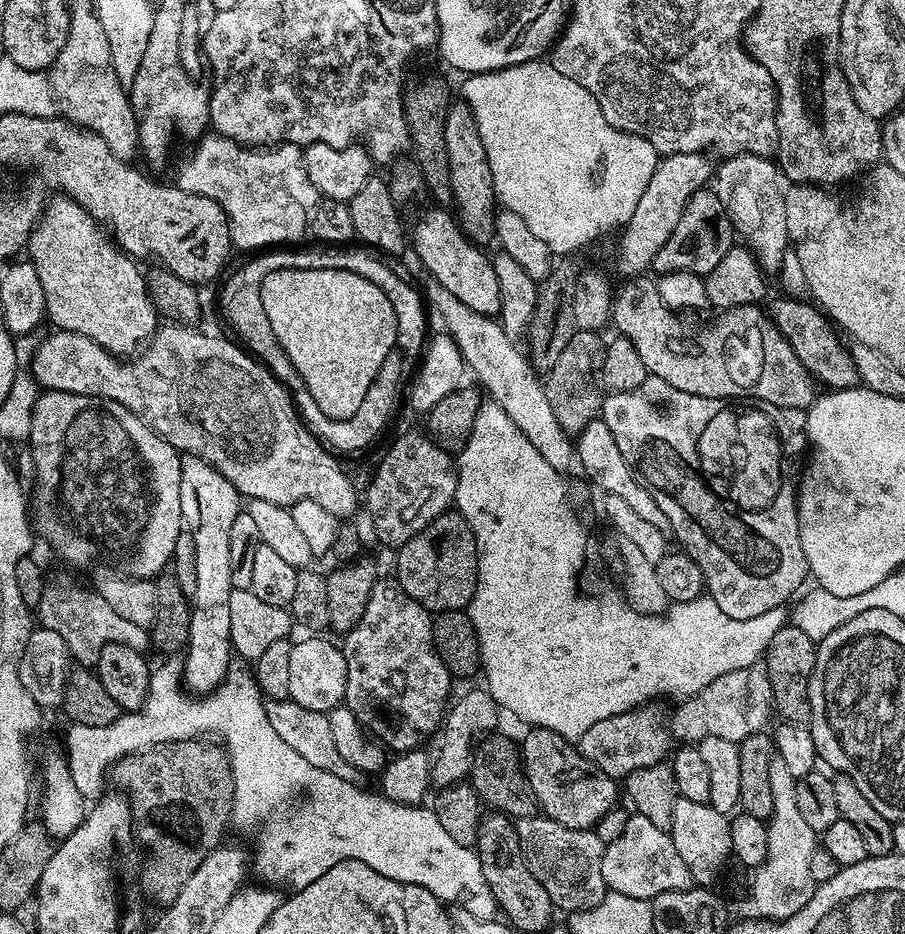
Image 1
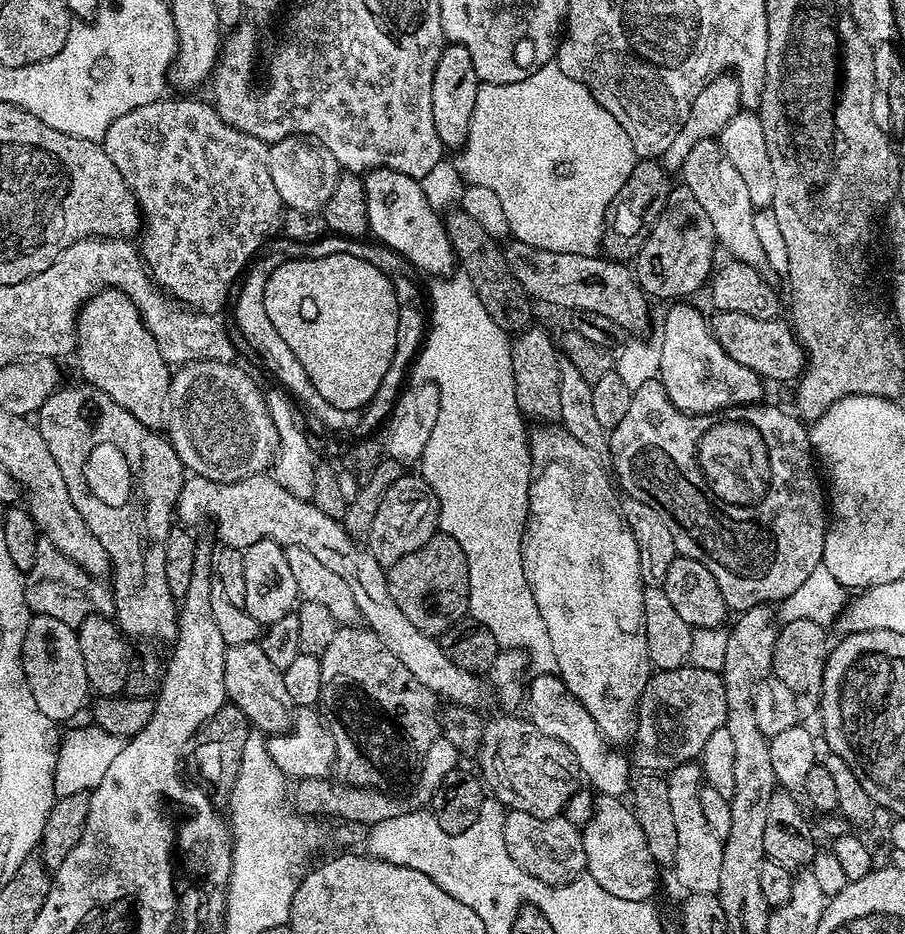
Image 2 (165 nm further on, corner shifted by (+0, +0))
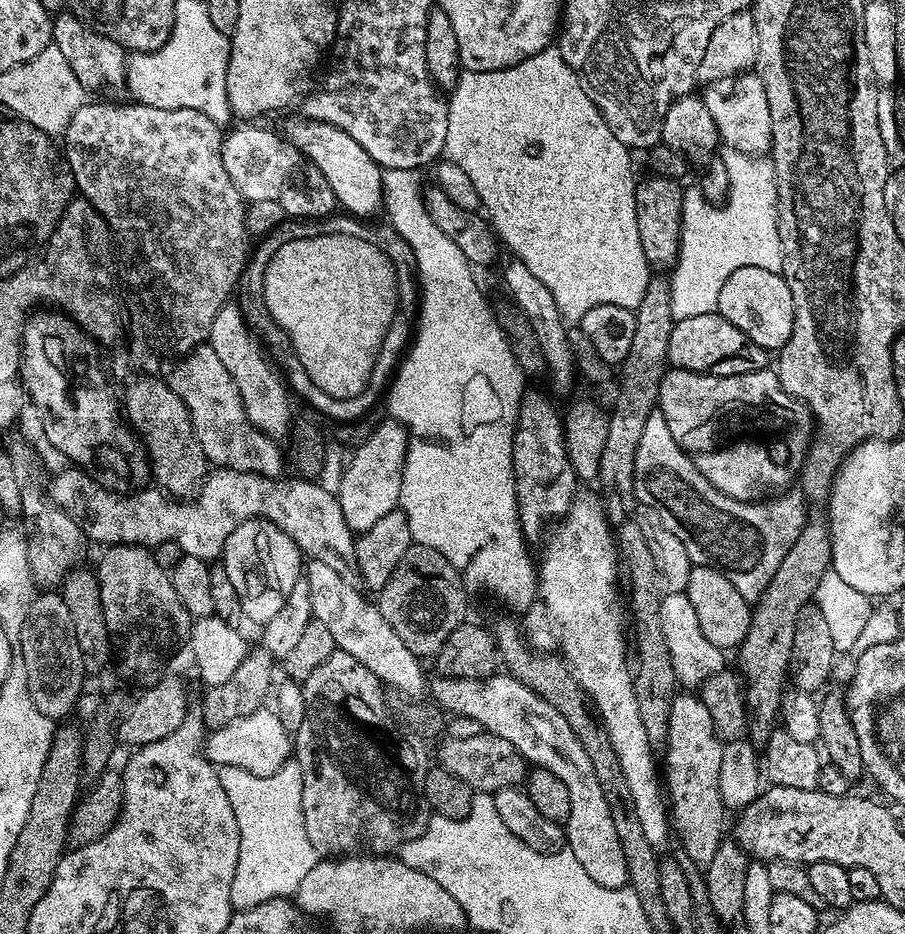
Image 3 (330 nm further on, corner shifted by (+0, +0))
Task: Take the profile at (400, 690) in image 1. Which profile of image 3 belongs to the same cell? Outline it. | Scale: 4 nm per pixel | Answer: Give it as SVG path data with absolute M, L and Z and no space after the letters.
M342 651L330 654L314 674L310 674L304 681L302 687L305 696L305 714L307 724L294 733L294 760L302 770L302 818L306 822L306 838L310 838L310 846L314 846L317 857L320 858L343 858L345 856L386 856L395 853L406 842L418 838L426 830L430 809L426 798L426 774L430 767L428 756L419 748L419 743L410 739L409 733L399 726L394 717L388 711L388 699L385 685L380 679L358 658Z

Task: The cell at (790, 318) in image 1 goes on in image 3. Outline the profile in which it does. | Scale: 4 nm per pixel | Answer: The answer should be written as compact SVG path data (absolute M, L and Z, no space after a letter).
M706 310L695 318L682 318L673 323L668 342L667 363L673 368L689 368L692 372L708 372L711 376L733 376L765 371L769 367L768 356L769 349L750 342L746 334L742 334L742 330L734 326L734 322L726 322L726 318L722 318L715 310Z

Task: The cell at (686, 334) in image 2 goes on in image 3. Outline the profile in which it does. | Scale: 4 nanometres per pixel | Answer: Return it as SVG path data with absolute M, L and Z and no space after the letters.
M669 367L660 383L658 411L666 418L666 426L670 426L670 434L674 434L674 442L678 442L678 446L694 462L694 466L706 478L706 482L710 482L710 486L714 486L719 492L735 500L755 502L767 497L769 494L776 494L787 489L791 485L788 483L791 480L793 483L799 477L800 468L804 465L808 445L812 442L812 433L814 431L811 412L803 404L796 401L793 396L786 394L786 390L782 390L775 371L772 370L751 372L750 374L734 374L733 376L711 376L708 372L692 372L689 368Z

